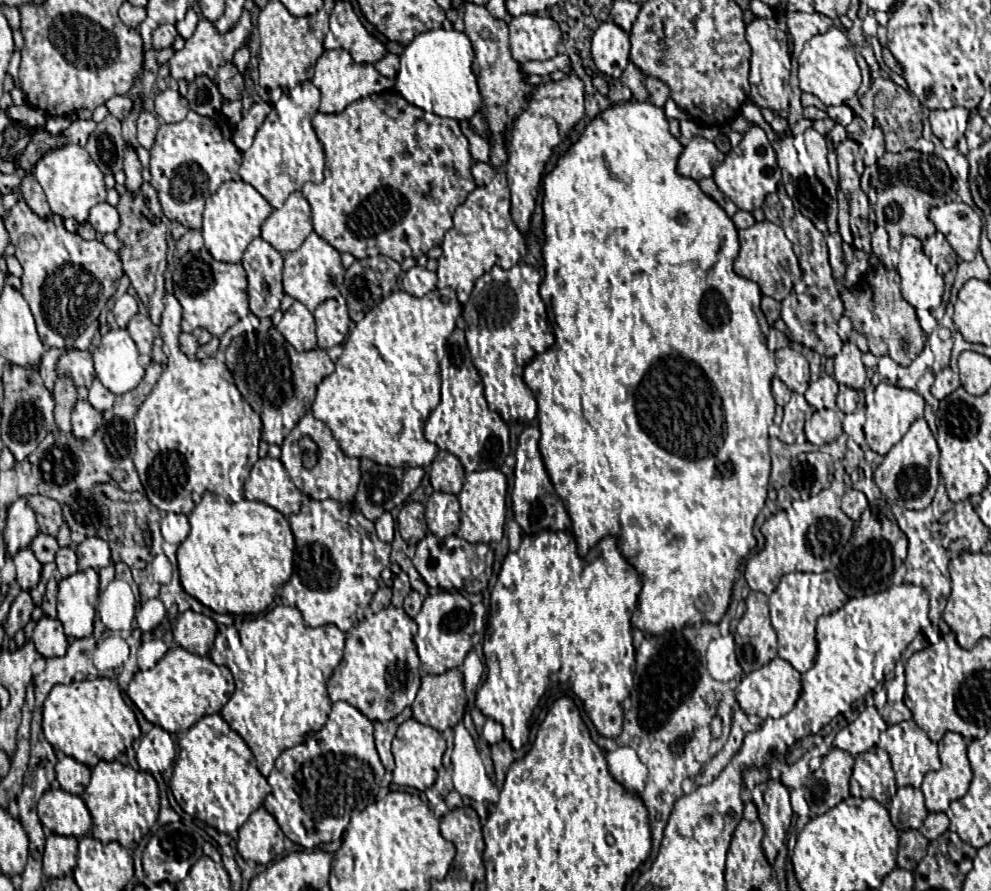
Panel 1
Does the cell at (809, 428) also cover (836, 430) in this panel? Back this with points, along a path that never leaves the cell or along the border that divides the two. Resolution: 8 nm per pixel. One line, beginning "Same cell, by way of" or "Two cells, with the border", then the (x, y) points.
Same cell, by way of (823, 428)

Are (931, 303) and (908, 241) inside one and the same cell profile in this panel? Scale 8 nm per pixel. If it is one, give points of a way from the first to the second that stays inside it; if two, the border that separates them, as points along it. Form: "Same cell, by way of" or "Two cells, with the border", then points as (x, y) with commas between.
Same cell, by way of (915, 292), (906, 270), (905, 244)

